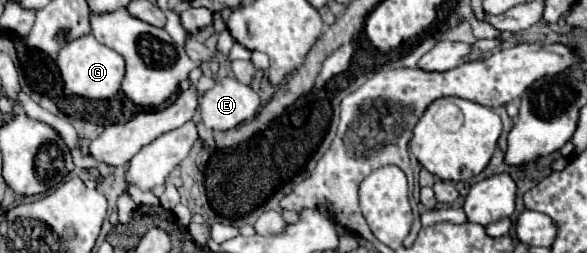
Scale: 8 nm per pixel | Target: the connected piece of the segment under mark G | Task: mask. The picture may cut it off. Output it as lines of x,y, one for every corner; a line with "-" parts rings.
93,35
79,37
77,41
69,41
69,45
61,47
61,53
57,55
57,65
65,83
67,93
81,95
87,99
111,99
117,95
121,87
121,79
125,75
125,61
123,57
101,45

